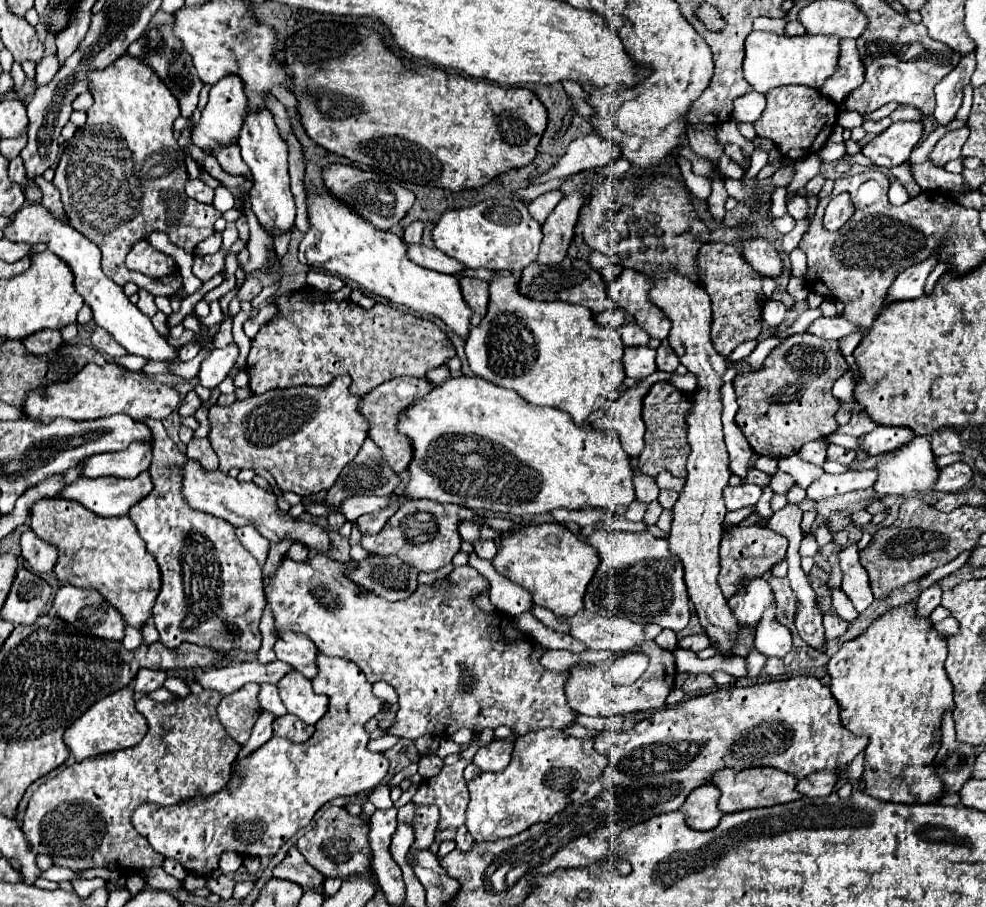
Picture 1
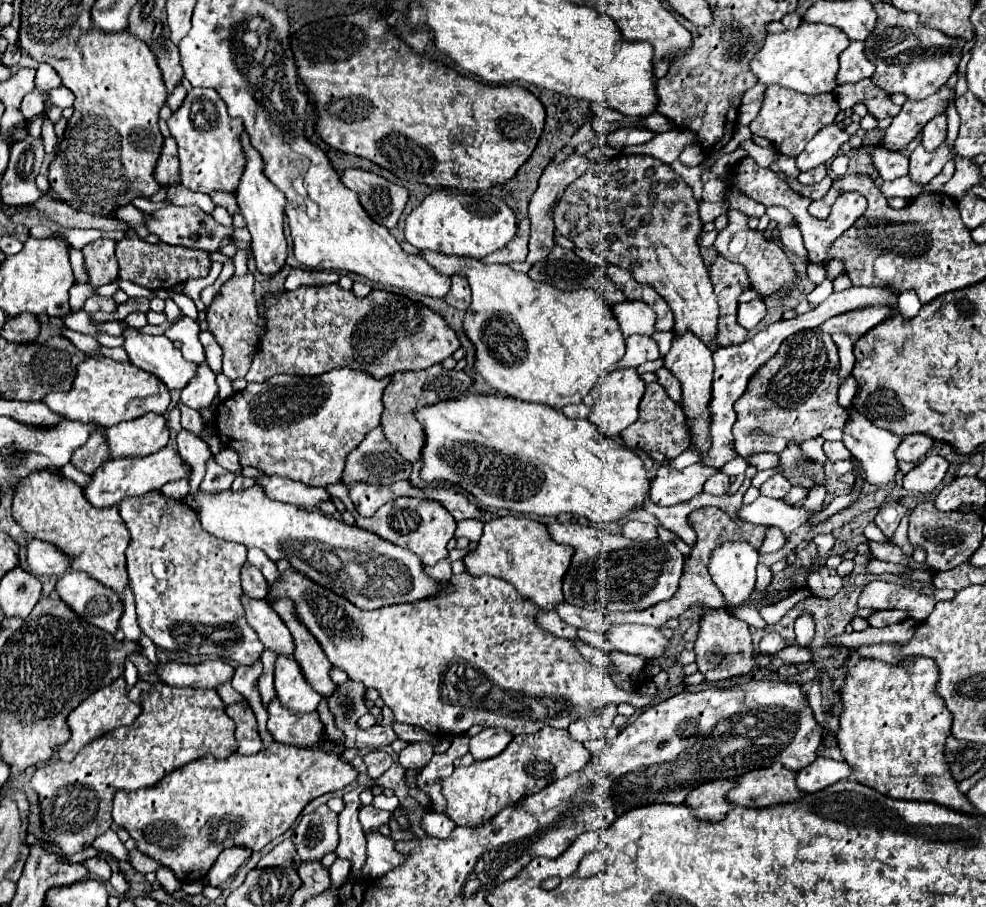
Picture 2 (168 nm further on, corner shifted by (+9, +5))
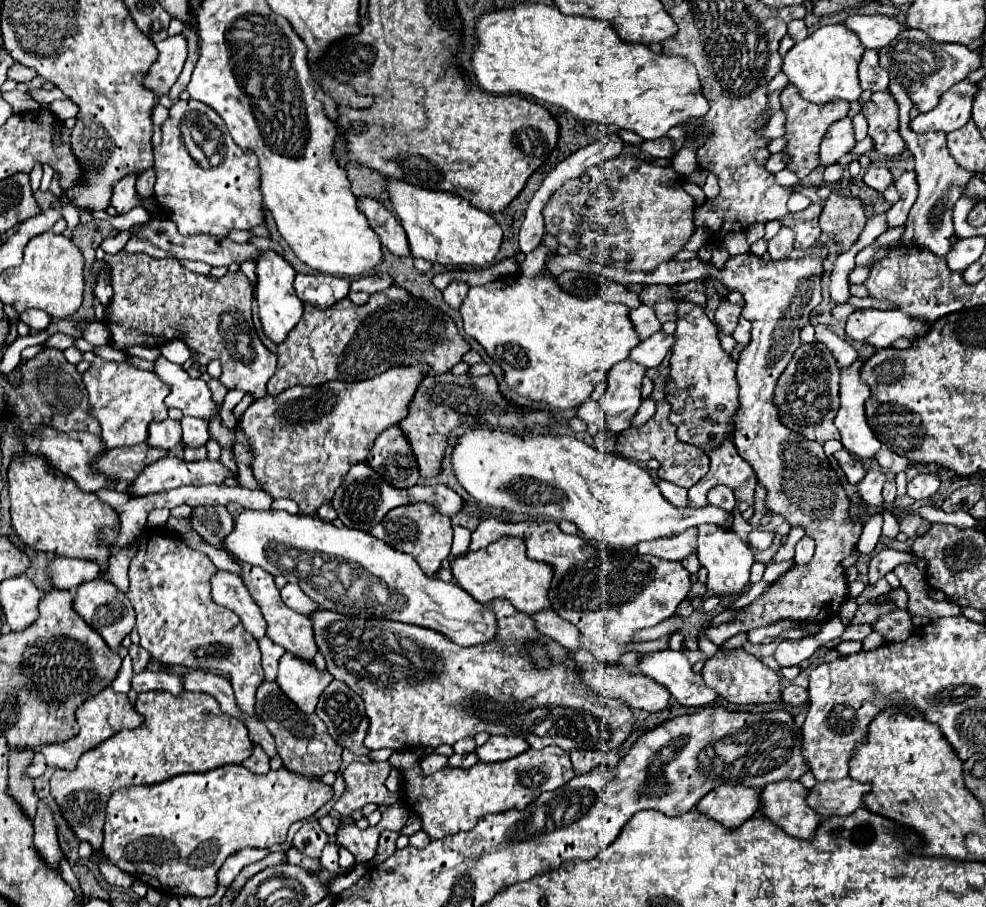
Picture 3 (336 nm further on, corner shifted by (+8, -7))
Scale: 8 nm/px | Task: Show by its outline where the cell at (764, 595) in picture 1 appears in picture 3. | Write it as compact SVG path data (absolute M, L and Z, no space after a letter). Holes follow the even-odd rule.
M701 524L699 526L699 546L697 546L697 558L701 566L707 568L707 590L715 596L731 596L731 594L743 594L743 588L749 584L749 570L753 566L753 552L735 532L725 530L715 524Z

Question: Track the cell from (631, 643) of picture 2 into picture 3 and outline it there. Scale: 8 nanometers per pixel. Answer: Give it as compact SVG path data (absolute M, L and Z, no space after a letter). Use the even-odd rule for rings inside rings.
M665 650L645 654L639 662L639 672L663 684L671 696L687 708L711 706L719 698L719 694L705 684L703 676L693 672L693 664L683 656L683 652Z

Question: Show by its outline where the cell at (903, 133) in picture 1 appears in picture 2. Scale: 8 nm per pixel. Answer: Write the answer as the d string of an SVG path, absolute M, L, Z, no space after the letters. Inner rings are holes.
M942 86L930 98L924 98L920 102L908 100L902 106L900 114L894 116L892 124L886 128L884 138L882 138L882 148L892 150L892 152L904 150L916 138L916 134L924 128L928 120L932 120L936 114L946 110L950 98L952 98L952 90Z

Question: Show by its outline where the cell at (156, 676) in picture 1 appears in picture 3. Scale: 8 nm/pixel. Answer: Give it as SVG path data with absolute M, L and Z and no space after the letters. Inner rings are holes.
M131 644L129 646L129 656L131 656L131 660L133 660L133 670L135 672L141 672L141 670L145 670L145 666L147 666L147 662L149 662L149 652L145 650L145 648L141 648L141 646L137 646L137 644Z

